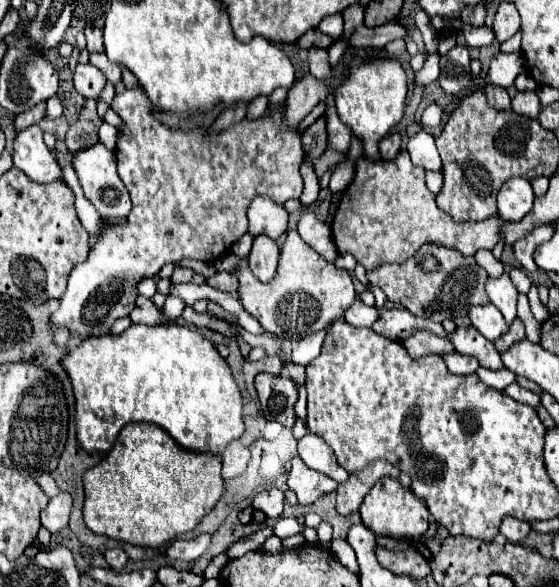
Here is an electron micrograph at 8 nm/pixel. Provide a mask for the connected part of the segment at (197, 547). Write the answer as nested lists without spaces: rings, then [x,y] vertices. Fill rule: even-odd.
[[[201,534],[193,540],[175,540],[171,544],[171,548],[167,550],[167,556],[191,564],[191,562],[199,560],[201,554],[211,546],[211,538],[213,538],[213,534]]]

